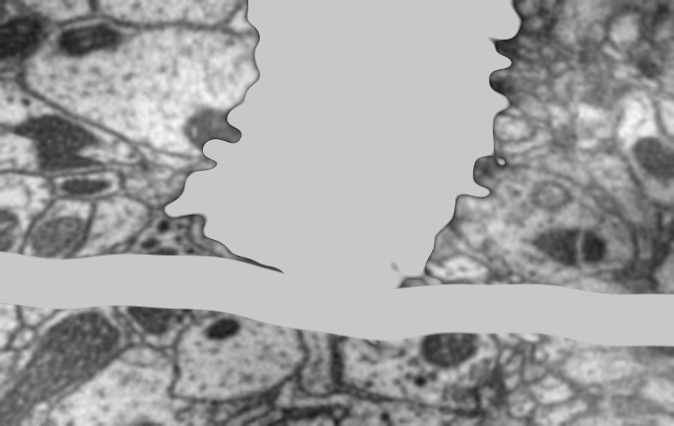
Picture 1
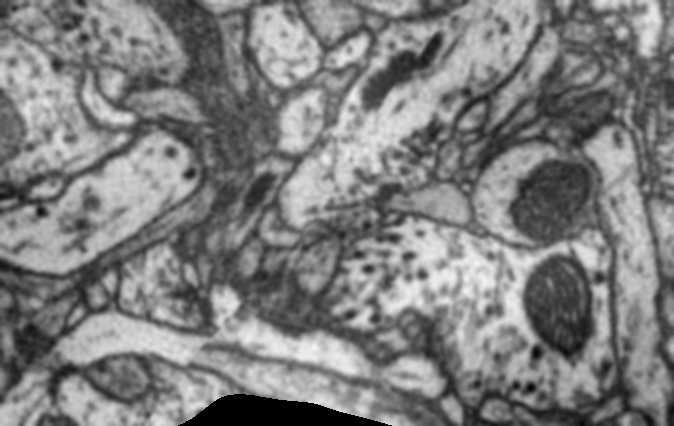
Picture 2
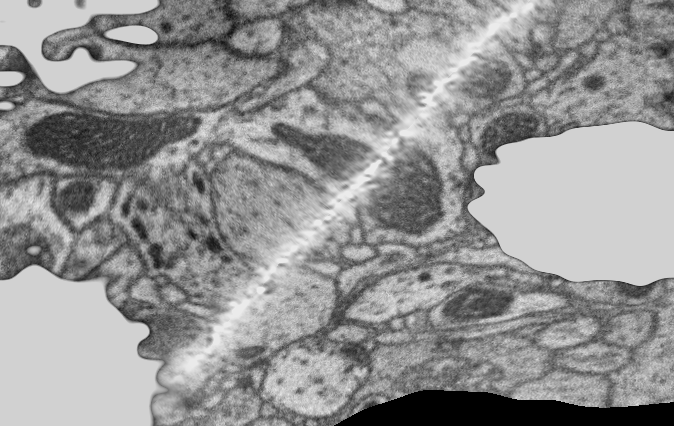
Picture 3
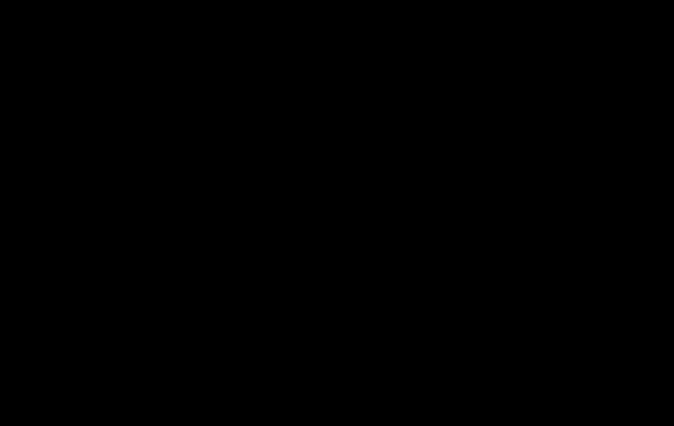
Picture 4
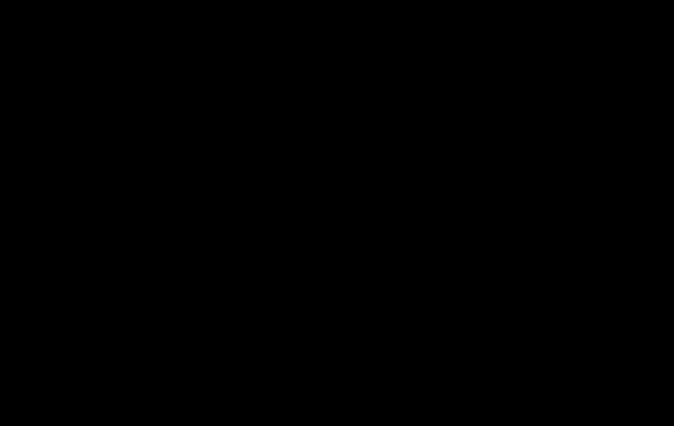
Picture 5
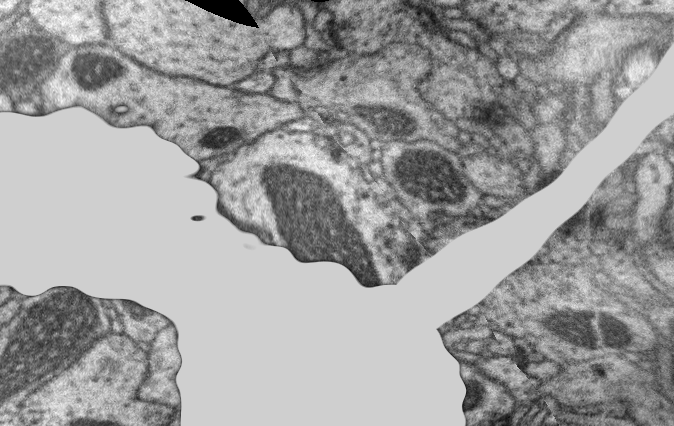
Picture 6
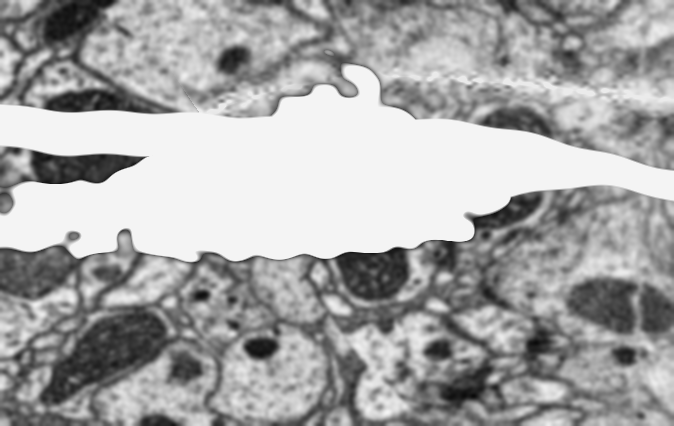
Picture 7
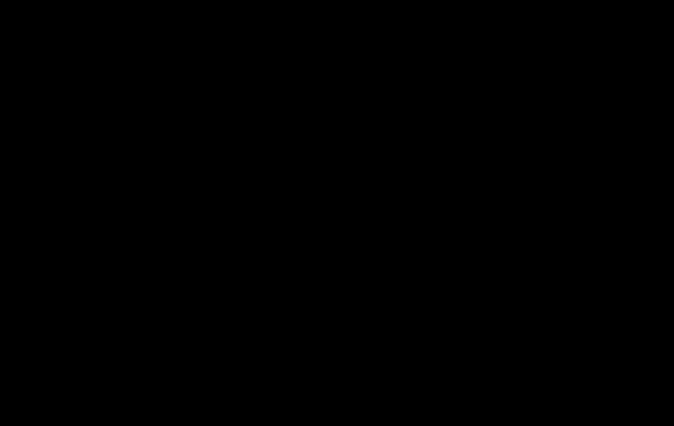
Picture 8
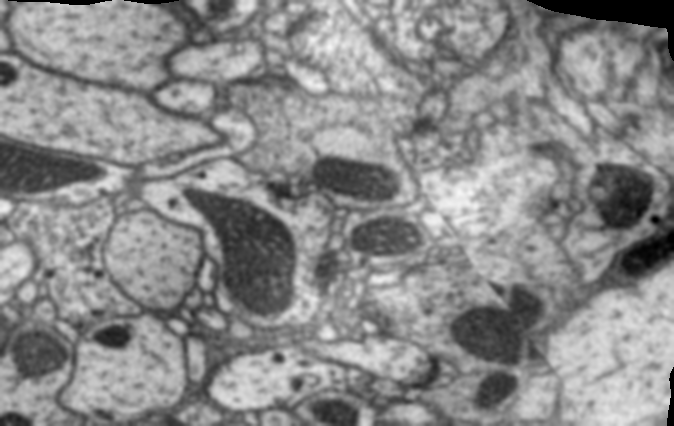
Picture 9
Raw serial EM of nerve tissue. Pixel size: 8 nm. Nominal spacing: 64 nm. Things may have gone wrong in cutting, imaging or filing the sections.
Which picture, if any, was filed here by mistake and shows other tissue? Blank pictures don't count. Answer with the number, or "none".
2

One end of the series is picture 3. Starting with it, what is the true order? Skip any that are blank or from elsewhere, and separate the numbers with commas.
3, 9, 7, 6, 1

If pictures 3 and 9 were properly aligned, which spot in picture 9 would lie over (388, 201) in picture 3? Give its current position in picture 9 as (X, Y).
(241, 268)

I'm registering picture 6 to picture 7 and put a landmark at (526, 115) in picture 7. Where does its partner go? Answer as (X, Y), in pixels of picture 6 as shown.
(433, 163)

